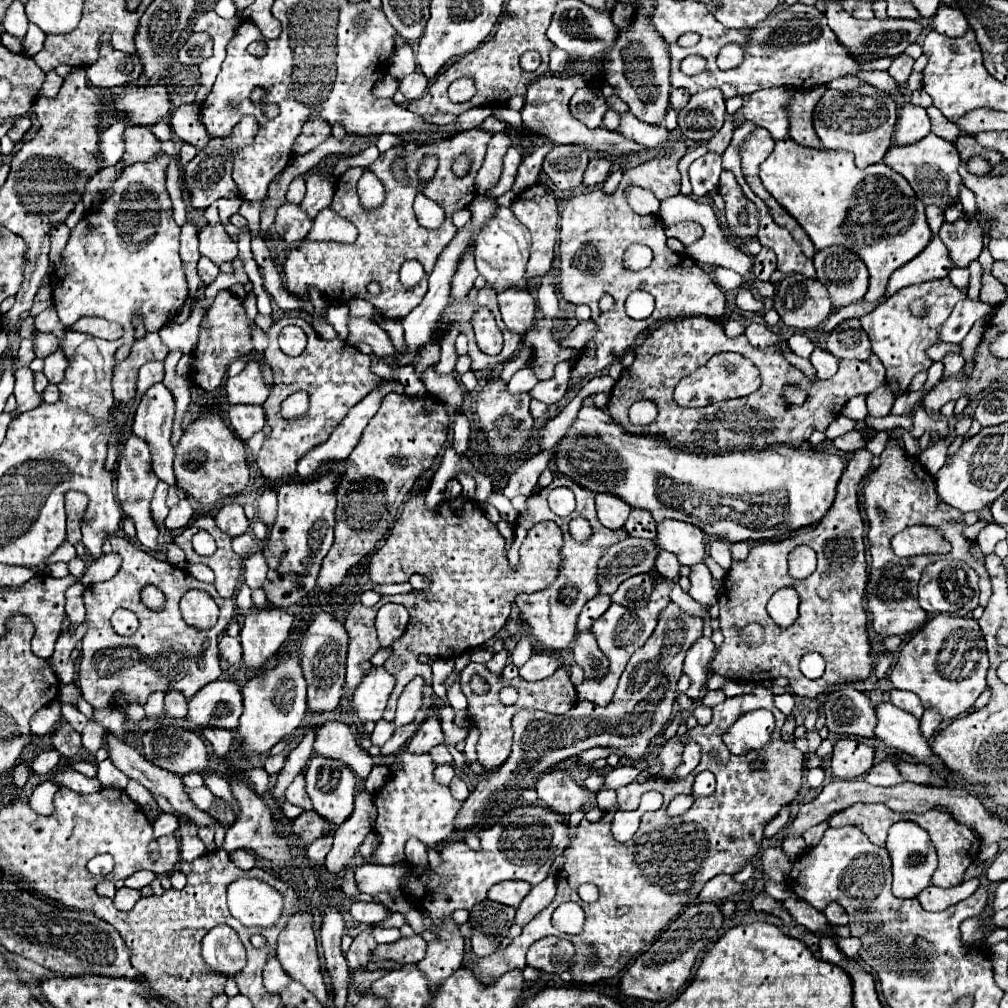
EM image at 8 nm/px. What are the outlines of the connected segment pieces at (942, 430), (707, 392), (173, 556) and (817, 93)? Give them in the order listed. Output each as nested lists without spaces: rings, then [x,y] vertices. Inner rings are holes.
[[[924,398],[920,400],[920,404],[914,410],[914,430],[912,430],[912,436],[920,438],[926,431],[947,435],[948,424],[946,424],[946,420],[939,420],[939,423],[936,420],[932,420],[932,416],[928,416],[928,412],[924,410],[922,402],[924,402]]]
[[[720,352],[714,354],[708,364],[704,364],[702,368],[698,368],[696,372],[688,374],[686,378],[682,378],[674,390],[674,400],[680,406],[690,406],[690,408],[700,408],[700,406],[708,406],[712,402],[720,402],[720,400],[730,400],[730,398],[742,398],[752,394],[754,390],[758,390],[758,386],[762,384],[762,378],[758,374],[758,368],[744,358],[742,354],[734,354],[734,352]],[[730,362],[736,370],[730,372],[726,370],[722,364]]]
[[[168,544],[166,546],[166,562],[172,566],[178,566],[178,568],[184,568],[184,564],[186,564],[184,552],[176,544]]]
[[[826,86],[810,88],[810,90],[798,90],[788,104],[788,116],[790,116],[790,138],[802,146],[810,148],[822,148],[820,140],[816,138],[814,126],[812,126],[812,112],[822,96]]]

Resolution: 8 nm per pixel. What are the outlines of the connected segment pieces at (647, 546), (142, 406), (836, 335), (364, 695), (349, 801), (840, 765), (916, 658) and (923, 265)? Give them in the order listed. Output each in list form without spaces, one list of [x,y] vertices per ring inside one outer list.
[[[624,538],[610,546],[598,562],[598,588],[600,594],[612,596],[616,588],[630,576],[650,572],[656,562],[658,548],[652,540]]]
[[[160,382],[156,386],[152,386],[140,400],[136,414],[134,414],[134,422],[132,422],[132,432],[146,440],[146,444],[150,446],[150,456],[152,456],[152,470],[154,474],[166,482],[168,486],[176,484],[174,472],[172,472],[172,458],[174,458],[174,448],[170,444],[170,434],[172,434],[172,420],[174,420],[174,396],[172,392]]]
[[[858,318],[846,320],[834,332],[830,332],[826,350],[842,360],[868,360],[872,356],[870,340],[862,330]]]
[[[372,668],[354,692],[354,708],[362,722],[378,722],[386,708],[386,700],[394,690],[394,676],[384,668]]]
[[[312,756],[306,766],[306,792],[314,804],[314,810],[332,824],[342,824],[350,818],[354,810],[354,792],[356,792],[356,776],[350,768],[346,768],[338,760],[330,760],[324,756]]]
[[[842,738],[836,742],[830,768],[834,776],[842,780],[852,780],[868,772],[874,764],[874,750],[868,748],[866,744],[850,738]]]
[[[938,614],[938,616],[932,616],[900,650],[898,662],[892,666],[892,672],[890,672],[890,682],[898,690],[914,692],[920,698],[924,708],[934,708],[942,714],[944,720],[952,720],[968,712],[976,702],[976,698],[986,690],[986,672],[988,672],[988,654],[986,654],[986,642],[982,638],[978,622],[972,618]]]
[[[934,236],[932,242],[926,246],[926,250],[922,250],[914,260],[906,262],[906,266],[898,268],[892,274],[884,298],[896,294],[900,288],[908,284],[920,284],[920,282],[946,278],[950,270],[952,270],[952,260],[948,256],[948,250],[942,244],[942,240]]]

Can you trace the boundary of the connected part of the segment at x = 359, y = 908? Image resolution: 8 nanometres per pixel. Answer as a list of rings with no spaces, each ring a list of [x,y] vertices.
[[[352,902],[350,906],[350,916],[356,922],[364,922],[364,924],[378,924],[384,918],[390,916],[390,912],[374,902]]]

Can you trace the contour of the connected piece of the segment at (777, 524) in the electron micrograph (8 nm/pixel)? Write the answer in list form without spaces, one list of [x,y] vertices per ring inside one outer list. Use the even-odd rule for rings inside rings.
[[[582,406],[566,436],[554,446],[552,464],[558,474],[574,480],[596,494],[618,494],[632,508],[642,508],[652,514],[656,522],[674,518],[698,526],[710,540],[724,538],[726,542],[762,542],[782,540],[784,534],[822,520],[834,502],[838,480],[846,468],[842,456],[820,450],[798,450],[788,446],[766,450],[730,450],[724,454],[694,454],[674,450],[664,440],[652,436],[638,436],[622,430],[604,410],[596,406]]]

